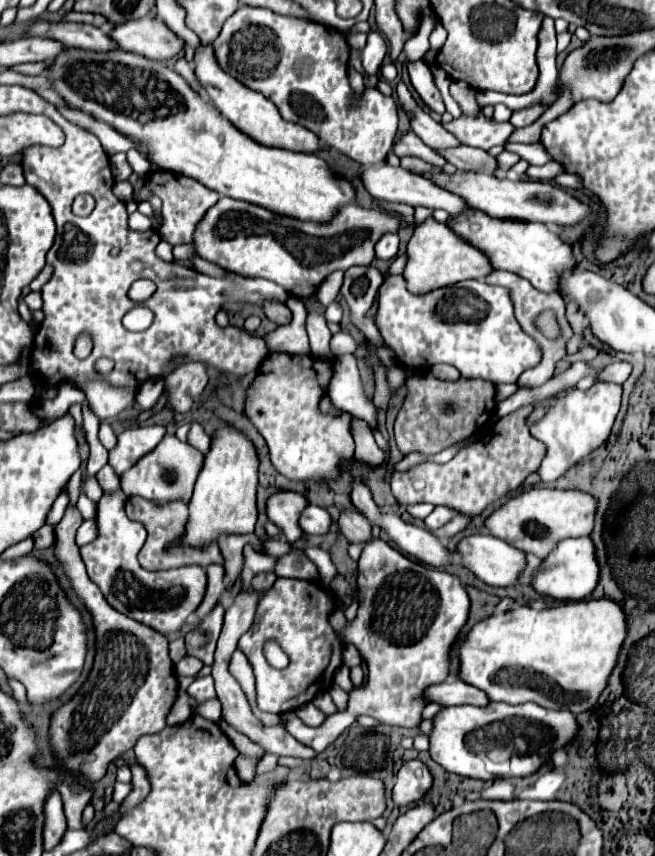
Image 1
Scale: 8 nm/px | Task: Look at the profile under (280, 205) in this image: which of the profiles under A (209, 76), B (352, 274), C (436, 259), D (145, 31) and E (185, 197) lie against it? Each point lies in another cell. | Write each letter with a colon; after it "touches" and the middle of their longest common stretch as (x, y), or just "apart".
A: touches (252, 136)
B: apart
C: apart
D: touches (142, 55)
E: touches (191, 178)

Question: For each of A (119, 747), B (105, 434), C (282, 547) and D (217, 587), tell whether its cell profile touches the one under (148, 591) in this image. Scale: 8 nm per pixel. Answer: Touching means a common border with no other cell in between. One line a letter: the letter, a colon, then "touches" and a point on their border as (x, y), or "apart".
A: touches (111, 605)
B: apart
C: apart
D: touches (205, 591)

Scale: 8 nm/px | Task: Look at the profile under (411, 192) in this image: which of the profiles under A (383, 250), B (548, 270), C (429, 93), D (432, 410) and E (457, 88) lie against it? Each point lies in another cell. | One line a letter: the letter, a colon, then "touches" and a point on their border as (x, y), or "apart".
A: apart
B: touches (459, 212)
C: apart
D: apart
E: apart

